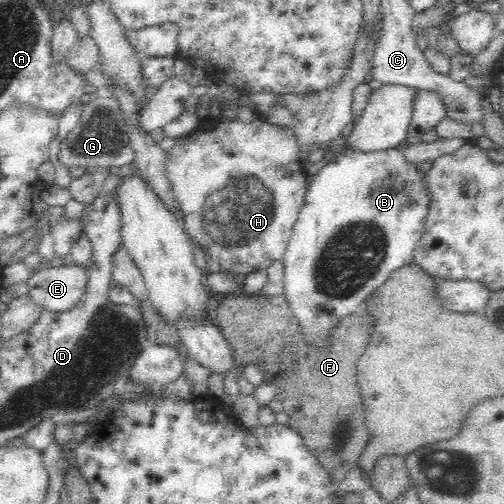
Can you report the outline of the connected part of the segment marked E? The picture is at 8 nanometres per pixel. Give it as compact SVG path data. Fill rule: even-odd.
M64 262L63 266L50 266L44 268L27 280L27 295L47 311L64 312L70 310L82 298L88 285L88 272L86 268L74 263Z

